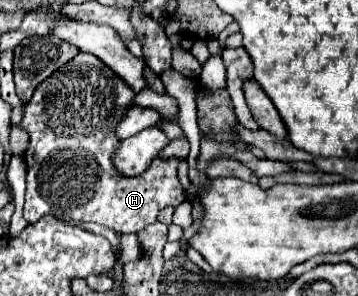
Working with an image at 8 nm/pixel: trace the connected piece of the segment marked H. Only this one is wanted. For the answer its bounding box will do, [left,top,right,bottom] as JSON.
[22,53,184,233]

